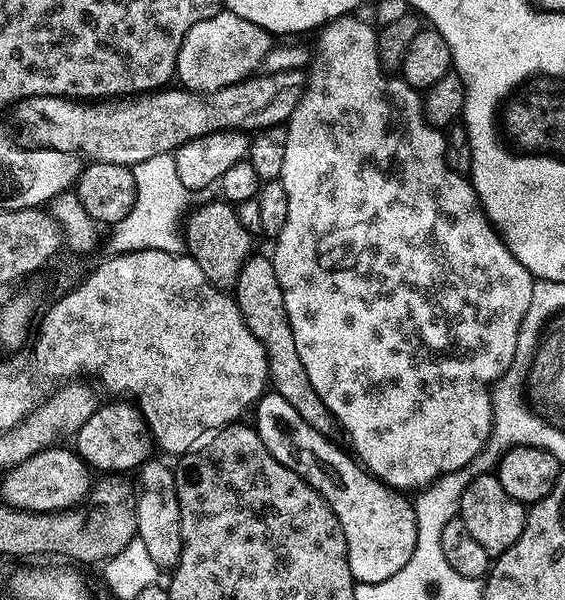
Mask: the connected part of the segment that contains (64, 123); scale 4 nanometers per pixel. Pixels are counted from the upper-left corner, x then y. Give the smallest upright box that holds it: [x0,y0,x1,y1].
[17,69,307,167]

